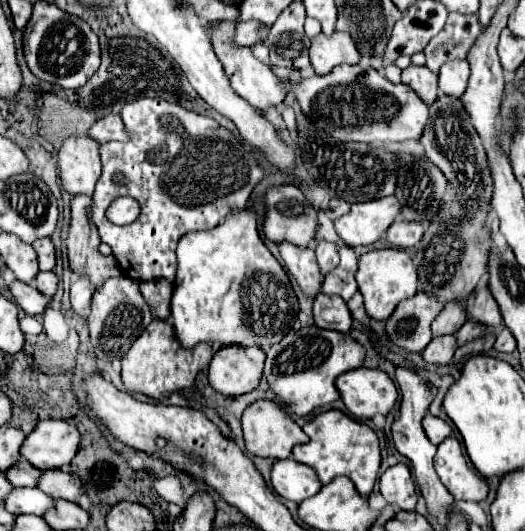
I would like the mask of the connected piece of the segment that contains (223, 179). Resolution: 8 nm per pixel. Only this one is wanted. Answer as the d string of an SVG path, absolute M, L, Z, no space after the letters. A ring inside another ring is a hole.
M131 97L131 103L123 105L121 109L121 119L125 123L125 129L129 133L129 141L121 143L121 141L111 141L111 143L105 143L101 145L101 161L103 161L103 175L99 177L97 181L97 187L95 187L95 193L93 193L93 205L91 205L91 221L95 223L95 227L99 229L99 237L103 243L107 243L119 263L119 269L125 277L133 279L133 281L155 281L155 279L167 279L167 281L175 281L175 267L177 267L177 261L175 261L175 247L177 247L177 241L187 233L187 231L199 231L199 229L211 229L211 227L217 227L219 223L225 221L225 217L233 211L243 211L245 209L245 203L253 191L253 187L263 179L263 169L257 165L257 159L255 159L255 153L251 151L251 147L247 147L243 141L239 141L231 131L223 129L221 125L217 125L217 121L213 121L211 117L203 117L199 113L193 113L193 111L187 111L183 109L181 105L175 105L175 103L167 103L167 101L161 101L161 99L155 97ZM117 175L123 177L123 183L119 185L117 183ZM121 195L129 195L133 199L139 201L141 205L141 215L137 217L137 221L133 221L131 225L125 225L125 227L119 227L119 225L113 225L107 217L105 217L105 211L109 207L109 203Z

